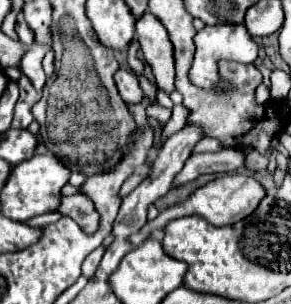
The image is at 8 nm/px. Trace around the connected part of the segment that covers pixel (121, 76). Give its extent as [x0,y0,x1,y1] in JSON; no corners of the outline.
[115,68,143,104]

